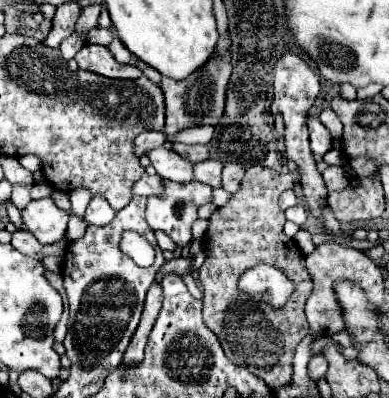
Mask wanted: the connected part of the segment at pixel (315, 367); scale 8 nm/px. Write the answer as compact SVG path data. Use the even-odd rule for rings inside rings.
M317 354L309 360L309 378L313 382L317 382L319 378L323 378L327 372L327 360L323 358L323 354Z

